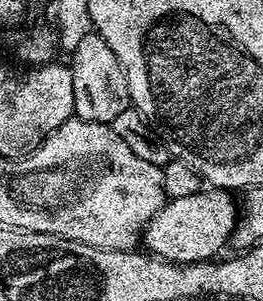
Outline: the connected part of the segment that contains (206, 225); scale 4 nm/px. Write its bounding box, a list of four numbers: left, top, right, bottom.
[141,189,237,263]

